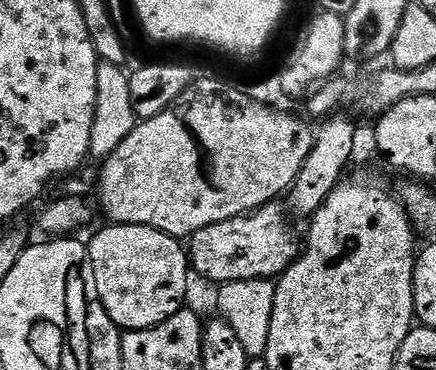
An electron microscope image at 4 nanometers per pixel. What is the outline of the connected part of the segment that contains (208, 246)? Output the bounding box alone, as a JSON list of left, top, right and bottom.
[188,204,300,285]

